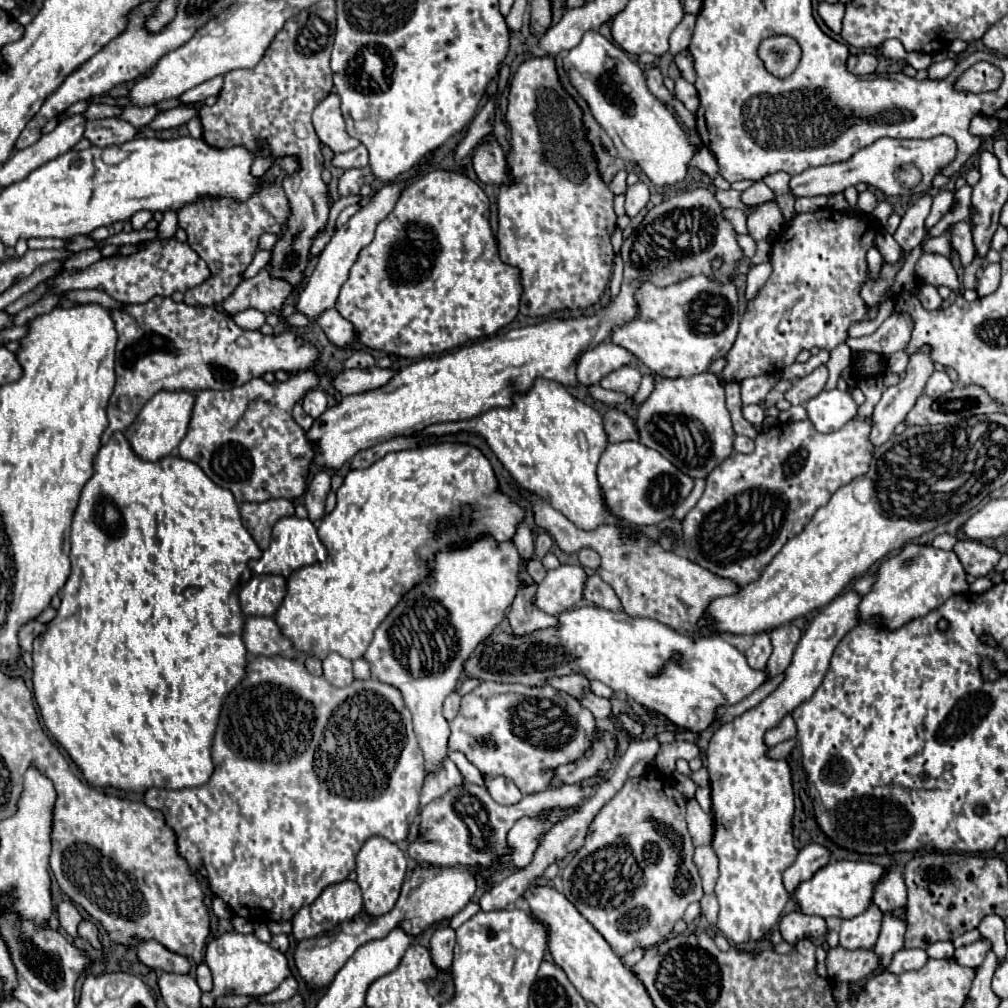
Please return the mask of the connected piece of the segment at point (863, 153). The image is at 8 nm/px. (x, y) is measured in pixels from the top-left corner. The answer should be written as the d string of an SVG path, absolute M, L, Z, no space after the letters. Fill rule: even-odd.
M937 136L937 138L929 138L929 140L879 138L871 146L859 150L847 162L809 168L803 174L793 176L791 178L791 190L793 190L795 196L821 196L821 194L833 196L833 194L843 192L849 186L865 182L865 184L871 184L871 186L879 188L883 194L891 194L891 196L897 196L897 194L923 194L923 192L927 192L931 188L933 176L955 158L955 152L957 152L955 140L947 138L947 136ZM905 164L913 164L913 166L917 166L921 170L921 182L911 192L907 188L903 188L895 178L895 172Z

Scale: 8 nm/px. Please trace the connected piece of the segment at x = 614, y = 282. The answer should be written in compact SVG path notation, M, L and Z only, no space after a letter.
M616 254L613 273L612 273L611 281L609 283L609 288L611 292L610 300L613 300L620 292L621 284L623 280L623 270L624 270L623 260L619 254Z

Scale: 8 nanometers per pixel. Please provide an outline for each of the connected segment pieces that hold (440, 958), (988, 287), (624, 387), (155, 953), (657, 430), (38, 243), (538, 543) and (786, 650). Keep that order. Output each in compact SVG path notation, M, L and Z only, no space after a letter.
M451 926L437 928L431 936L431 958L439 966L439 970L449 970L453 960L455 946L455 930Z
M987 264L987 268L983 268L979 274L977 294L987 296L987 294L995 292L999 286L999 278L1001 278L1001 266L999 264Z
M623 366L623 368L607 374L599 384L607 390L617 390L617 392L627 394L627 398L633 398L641 384L641 372L633 366Z
M143 940L135 948L139 954L139 960L149 968L159 968L163 972L175 972L175 974L189 974L191 964L185 956L173 954L167 948L159 946L155 940Z
M705 372L691 378L665 378L653 374L653 384L653 392L641 404L635 418L639 442L659 450L687 476L707 478L709 472L733 452L735 432L725 408L723 382L715 374Z
M29 238L27 246L29 248L65 248L69 240L59 240L59 238Z
M541 532L541 534L537 536L537 540L535 540L535 552L533 552L533 558L535 558L535 560L541 560L541 558L549 552L551 544L553 544L551 536L549 536L547 532Z
M783 624L775 630L771 630L771 644L773 644L773 654L767 660L767 680L771 680L773 676L781 674L787 664L793 658L795 646L801 638L801 630L793 624Z

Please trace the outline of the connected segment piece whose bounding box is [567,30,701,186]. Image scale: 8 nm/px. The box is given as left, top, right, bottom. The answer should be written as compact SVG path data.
M587 30L583 34L583 40L569 50L567 54L567 66L573 66L569 72L573 88L579 92L579 96L589 104L589 110L593 118L601 124L601 128L607 132L607 136L613 140L617 156L623 160L637 162L641 170L649 176L649 180L655 186L665 186L665 184L677 184L685 178L687 174L687 162L693 158L693 150L697 144L701 144L699 136L695 130L685 132L681 130L675 114L663 106L647 88L643 70L613 42L609 42L603 34L597 30Z

